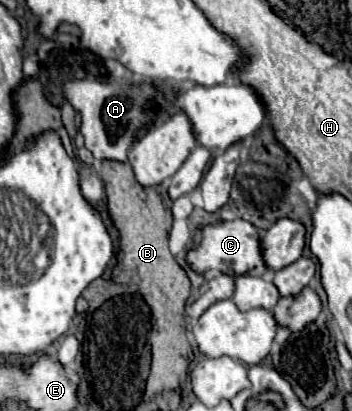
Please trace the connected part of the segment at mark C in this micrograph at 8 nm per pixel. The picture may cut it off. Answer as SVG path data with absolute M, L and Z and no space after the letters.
M230 220L230 222L216 222L216 224L204 224L200 226L200 244L192 246L186 252L186 262L188 266L198 272L206 274L210 270L220 270L224 274L230 274L230 268L234 274L242 276L262 276L266 272L264 260L262 260L262 250L260 250L260 240L258 240L258 230L246 222L246 220Z

